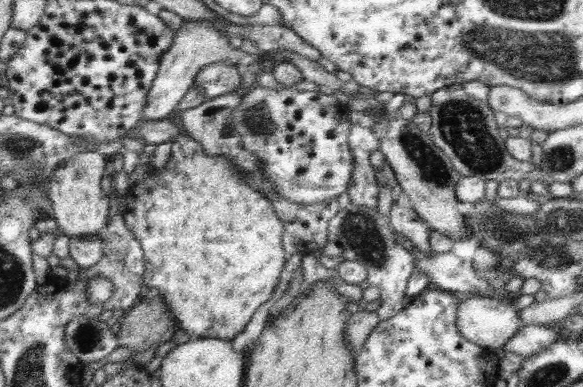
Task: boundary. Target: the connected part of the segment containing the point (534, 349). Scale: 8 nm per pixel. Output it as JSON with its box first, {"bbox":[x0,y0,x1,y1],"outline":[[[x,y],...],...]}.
{"bbox":[506,324,561,358],"outline":[[[543,324],[523,326],[506,345],[507,351],[514,351],[523,358],[547,350],[561,337],[553,328]]]}

